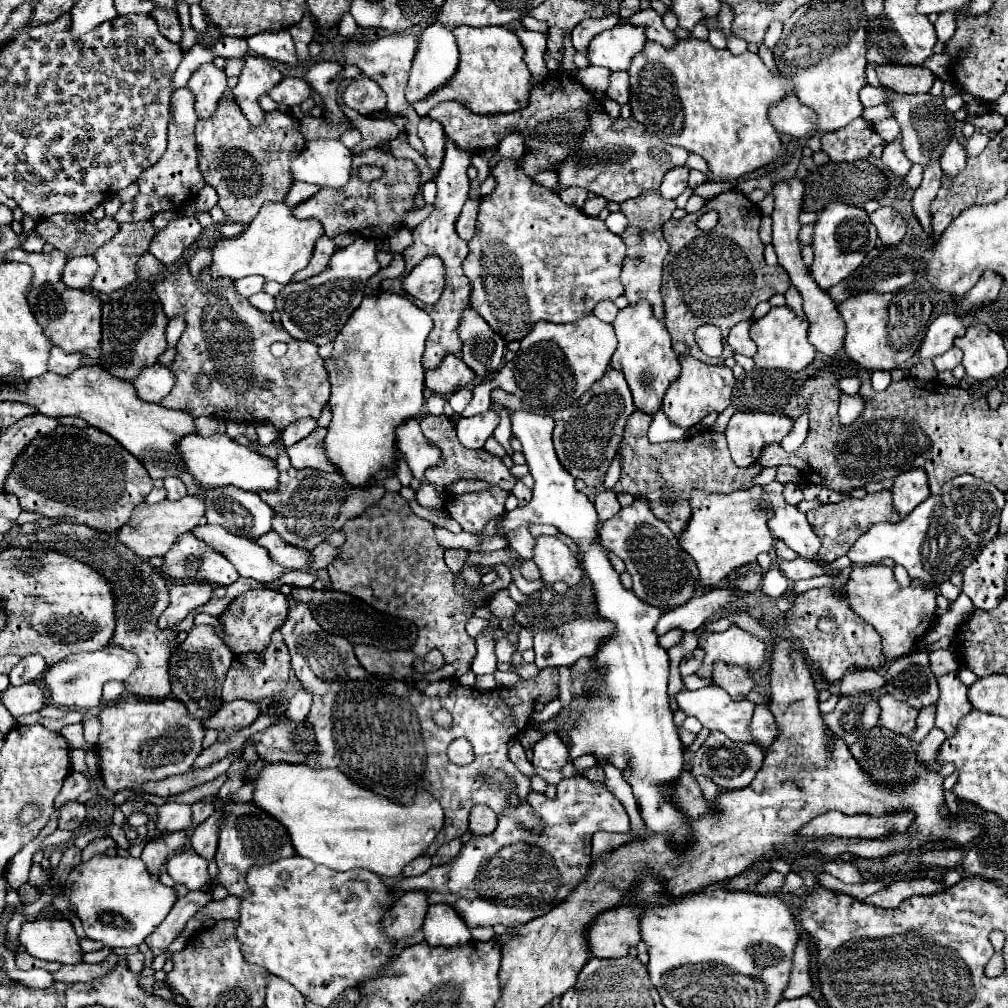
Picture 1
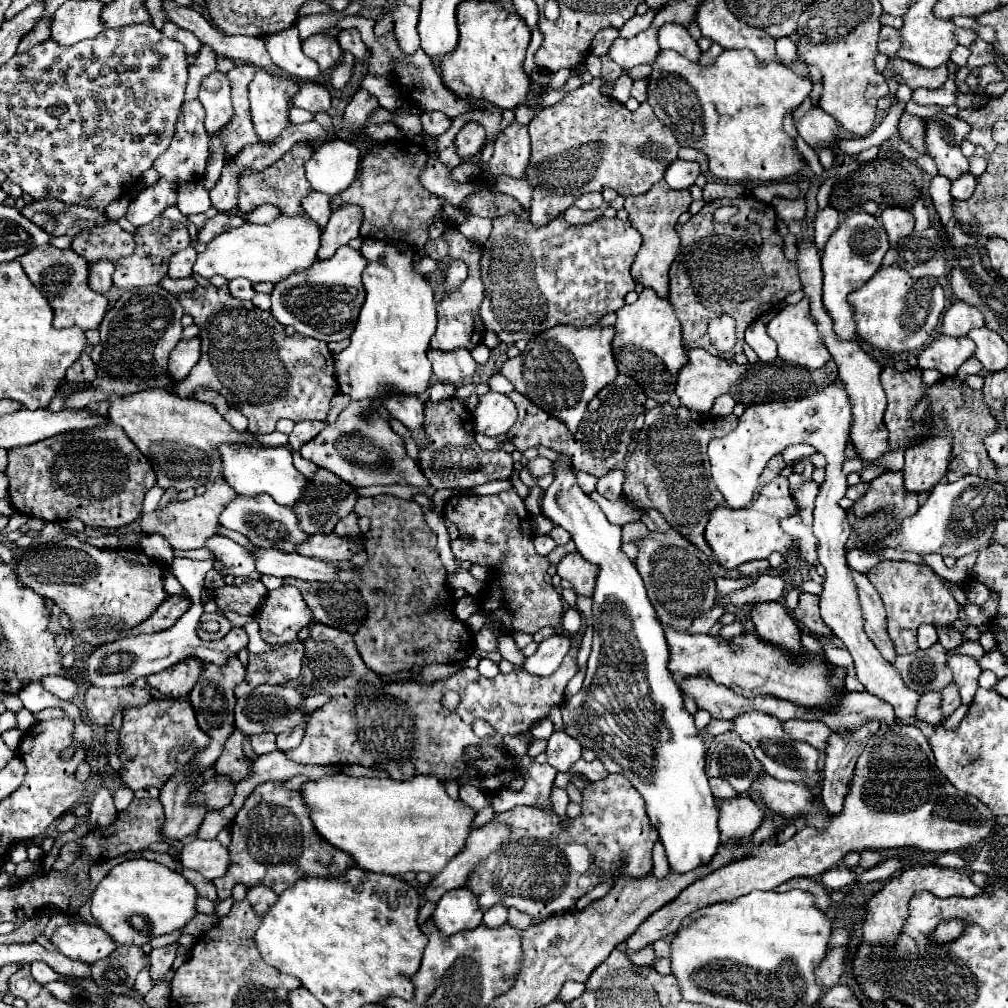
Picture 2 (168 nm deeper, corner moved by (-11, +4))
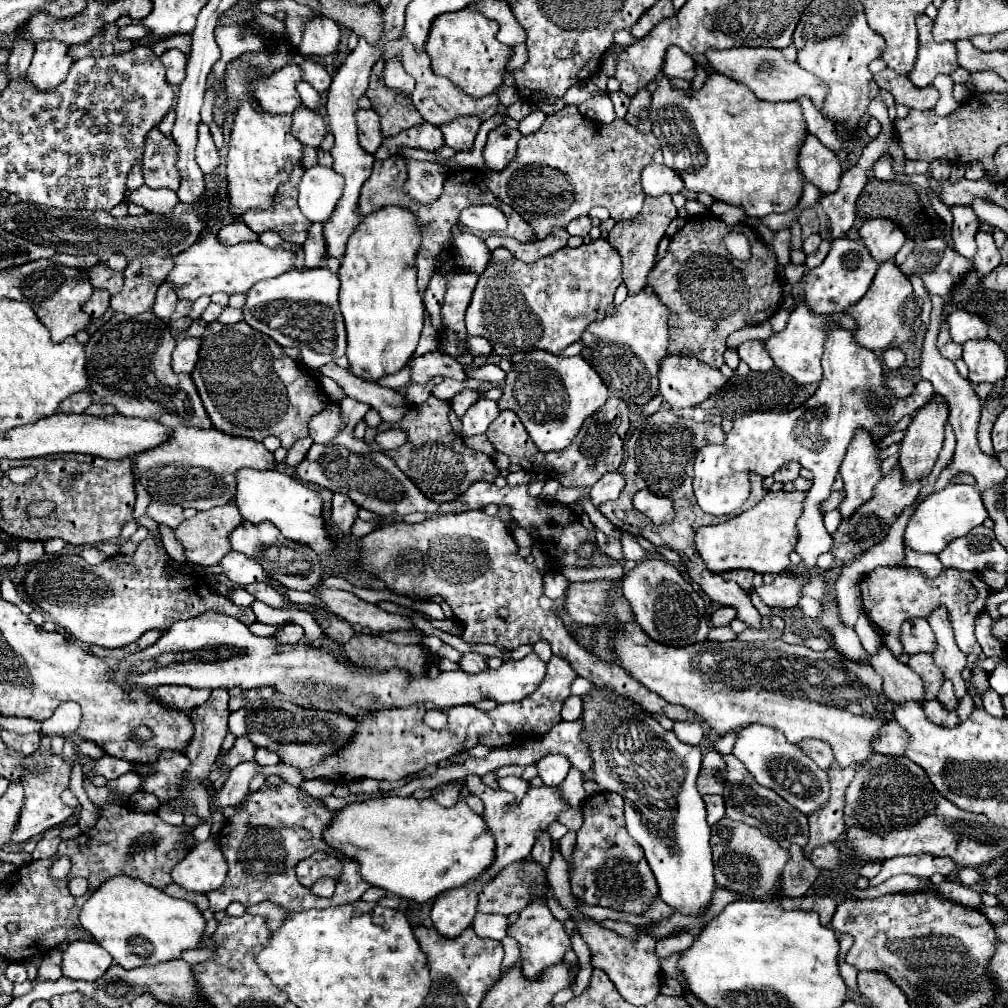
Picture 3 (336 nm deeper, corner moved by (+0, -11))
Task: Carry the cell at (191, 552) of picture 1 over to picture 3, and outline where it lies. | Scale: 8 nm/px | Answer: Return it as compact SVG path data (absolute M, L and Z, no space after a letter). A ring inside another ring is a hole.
M230 551L222 559L222 573L232 581L232 583L256 583L256 581L266 581L268 573L262 571L262 565L256 563L256 559L250 559L246 555L240 555L236 551Z

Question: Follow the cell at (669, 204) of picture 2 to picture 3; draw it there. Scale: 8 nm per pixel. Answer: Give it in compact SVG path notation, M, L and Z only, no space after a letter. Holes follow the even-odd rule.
M670 195L646 197L640 215L636 215L634 219L628 219L628 221L618 221L612 227L612 231L608 233L608 241L622 255L622 279L624 279L624 285L628 287L628 293L636 293L636 291L642 291L646 287L648 273L656 265L658 243L666 235L666 229L676 215L678 215L678 211L676 211Z

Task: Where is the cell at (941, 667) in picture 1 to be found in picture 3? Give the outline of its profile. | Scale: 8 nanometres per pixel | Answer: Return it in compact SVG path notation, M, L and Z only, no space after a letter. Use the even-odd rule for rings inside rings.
M912 619L902 629L902 643L906 653L934 653L936 639L926 619Z

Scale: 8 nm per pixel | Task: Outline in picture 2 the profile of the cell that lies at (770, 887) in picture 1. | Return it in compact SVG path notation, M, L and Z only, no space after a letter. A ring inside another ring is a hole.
M789 880L787 884L781 884L777 890L779 892L787 892L787 890L793 890L793 888L801 888L801 890L807 890L811 892L815 898L817 898L817 904L821 910L827 910L831 906L831 898L829 898L829 892L817 882L817 880Z

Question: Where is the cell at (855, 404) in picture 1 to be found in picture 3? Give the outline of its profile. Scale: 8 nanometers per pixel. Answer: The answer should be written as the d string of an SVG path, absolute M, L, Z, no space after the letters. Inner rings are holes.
M860 427L852 437L848 453L840 467L840 475L844 481L846 497L838 509L842 517L850 517L862 503L872 497L874 485L882 479L880 451L866 429Z

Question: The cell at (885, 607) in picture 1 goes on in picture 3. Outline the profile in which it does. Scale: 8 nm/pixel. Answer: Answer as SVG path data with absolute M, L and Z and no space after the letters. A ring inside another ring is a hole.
M878 567L868 573L860 583L864 613L880 631L884 631L884 645L892 651L894 657L904 653L904 645L900 643L900 627L904 621L914 617L928 617L936 607L944 607L948 611L948 619L954 629L956 643L960 651L966 655L980 655L982 649L974 637L974 619L986 609L986 599L990 595L990 587L982 581L978 573L946 569L942 577L928 579L914 567Z

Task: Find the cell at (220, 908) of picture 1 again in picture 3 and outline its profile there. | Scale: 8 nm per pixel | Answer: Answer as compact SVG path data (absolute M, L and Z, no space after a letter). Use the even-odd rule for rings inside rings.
M270 901L256 903L256 905L248 907L246 911L248 911L250 915L260 915L260 917L264 917L266 927L268 927L270 931L278 929L278 927L282 925L282 921L286 919L286 915L288 915L288 913L286 913L282 907L278 907L278 905L274 905L274 903L270 903Z

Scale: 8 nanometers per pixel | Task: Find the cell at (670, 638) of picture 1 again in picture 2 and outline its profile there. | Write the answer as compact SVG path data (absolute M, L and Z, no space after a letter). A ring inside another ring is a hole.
M715 606L711 608L711 612L707 612L707 616L701 616L699 620L695 620L695 624L689 628L689 632L693 634L707 634L711 630L711 626L725 614L723 606Z

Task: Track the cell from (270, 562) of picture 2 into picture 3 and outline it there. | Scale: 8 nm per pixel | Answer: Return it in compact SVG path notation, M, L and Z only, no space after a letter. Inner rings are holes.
M316 585L310 589L310 595L314 595L332 613L346 619L350 625L370 627L374 633L396 631L396 629L412 629L412 623L408 617L386 613L378 605L362 601L354 593L340 591L340 589L326 589L322 585Z

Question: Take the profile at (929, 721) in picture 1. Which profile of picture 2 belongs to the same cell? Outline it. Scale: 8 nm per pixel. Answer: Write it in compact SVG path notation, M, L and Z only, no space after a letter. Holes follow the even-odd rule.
M949 684L947 688L943 688L943 702L941 702L941 708L943 708L943 714L949 716L951 712L955 712L957 708L961 706L961 696L959 696L959 688L957 684Z

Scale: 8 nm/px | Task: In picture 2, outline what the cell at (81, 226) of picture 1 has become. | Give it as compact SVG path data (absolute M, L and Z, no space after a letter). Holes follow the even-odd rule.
M109 222L107 226L99 226L75 236L71 248L89 264L99 260L115 262L135 252L135 240L129 232L121 230L117 222Z

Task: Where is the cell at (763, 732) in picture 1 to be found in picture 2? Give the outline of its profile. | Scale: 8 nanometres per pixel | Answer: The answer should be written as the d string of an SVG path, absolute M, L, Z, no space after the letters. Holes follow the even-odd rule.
M787 720L787 722L783 722L783 726L797 740L807 740L821 752L827 748L831 728L825 726L821 720Z

